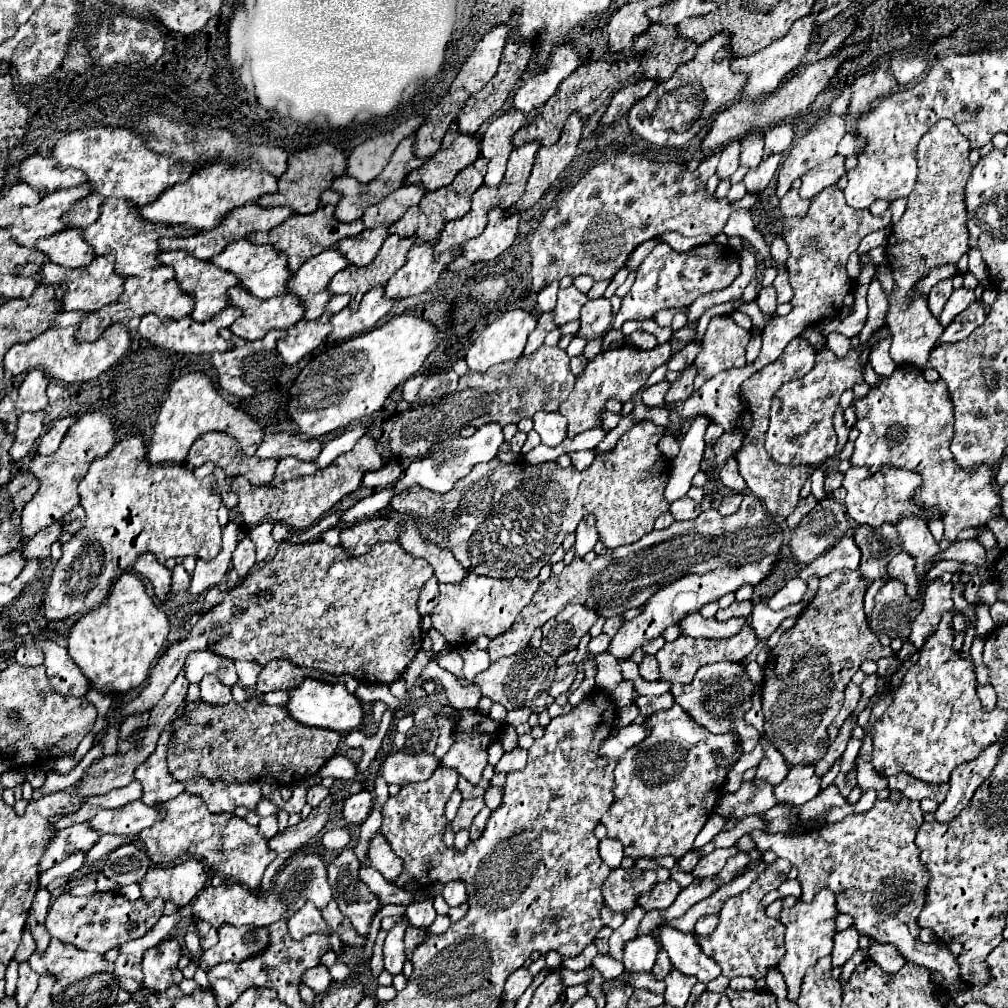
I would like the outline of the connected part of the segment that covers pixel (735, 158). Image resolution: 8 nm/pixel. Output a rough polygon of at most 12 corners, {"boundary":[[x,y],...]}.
{"boundary":[[740,141],[722,149],[716,175],[732,177],[740,167]]}

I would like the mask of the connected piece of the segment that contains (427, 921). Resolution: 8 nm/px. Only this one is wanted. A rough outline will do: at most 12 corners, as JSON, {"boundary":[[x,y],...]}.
{"boundary":[[432,901],[408,905],[406,915],[412,927],[432,925],[436,911]]}

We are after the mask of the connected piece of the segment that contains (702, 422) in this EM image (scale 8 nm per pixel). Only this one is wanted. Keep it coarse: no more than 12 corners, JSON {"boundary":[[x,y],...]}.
{"boundary":[[692,419],[672,461],[670,503],[688,493],[700,469],[704,433],[712,421]]}

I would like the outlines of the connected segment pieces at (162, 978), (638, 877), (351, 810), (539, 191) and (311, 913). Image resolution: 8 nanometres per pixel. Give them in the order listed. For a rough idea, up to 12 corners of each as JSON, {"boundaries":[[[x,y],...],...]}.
{"boundaries":[[[166,939],[146,951],[144,989],[158,995],[179,985],[180,945]],[[614,869],[602,897],[616,913],[630,913],[640,893],[656,885],[656,871]],[[368,789],[350,793],[342,817],[348,825],[360,825],[372,811]],[[586,119],[566,121],[556,143],[544,145],[512,211],[530,209],[572,163]],[[314,903],[288,919],[294,939],[327,933],[330,946],[343,952],[339,936],[322,919]]]}

